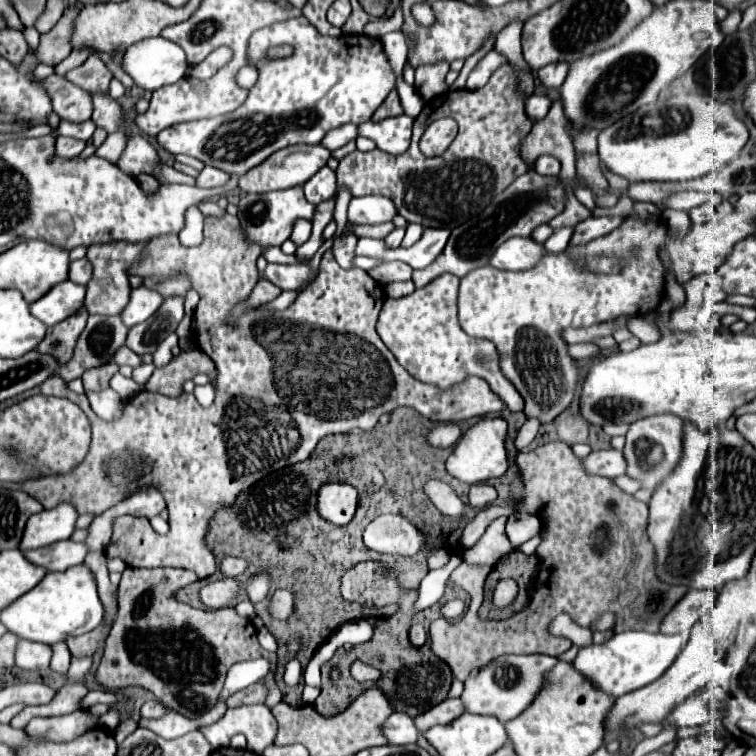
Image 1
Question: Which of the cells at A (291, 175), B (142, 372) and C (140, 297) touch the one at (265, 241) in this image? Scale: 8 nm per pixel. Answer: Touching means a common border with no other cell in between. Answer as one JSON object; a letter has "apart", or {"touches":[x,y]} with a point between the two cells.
{"A":{"touches":[271,191]},"B":"apart","C":"apart"}

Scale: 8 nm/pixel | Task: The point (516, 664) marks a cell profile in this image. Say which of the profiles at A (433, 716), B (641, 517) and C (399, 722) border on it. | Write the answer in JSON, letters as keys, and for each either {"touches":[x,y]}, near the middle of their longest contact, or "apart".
{"A":{"touches":[463,703]},"B":{"touches":[510,654]},"C":"apart"}

